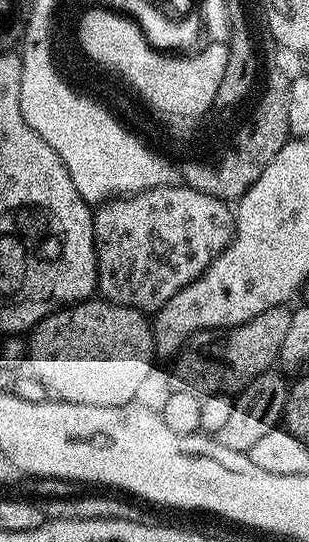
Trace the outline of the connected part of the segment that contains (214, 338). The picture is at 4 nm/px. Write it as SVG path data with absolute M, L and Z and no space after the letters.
M287 306L266 309L237 327L200 331L189 337L175 360L189 388L200 393L239 393L265 371L277 366L282 340L290 330L292 311Z

